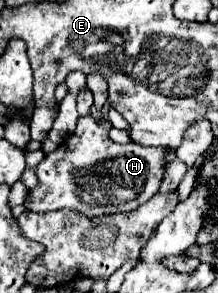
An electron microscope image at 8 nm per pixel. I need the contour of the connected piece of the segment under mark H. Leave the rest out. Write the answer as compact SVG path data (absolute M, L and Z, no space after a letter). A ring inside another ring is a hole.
M79 118L75 132L61 142L61 146L45 156L45 162L39 162L35 168L35 174L39 178L37 188L33 188L25 200L27 210L33 212L49 212L57 208L69 208L75 212L83 212L85 216L101 216L101 214L121 214L121 212L133 212L151 196L159 192L159 186L163 182L165 174L165 160L167 152L173 152L171 148L149 148L139 146L137 142L129 144L115 144L109 138L111 122L107 118L95 120L95 118Z

